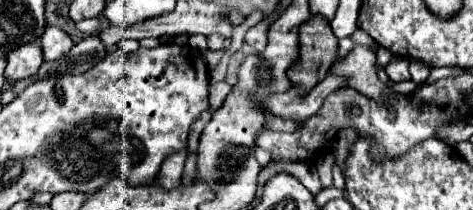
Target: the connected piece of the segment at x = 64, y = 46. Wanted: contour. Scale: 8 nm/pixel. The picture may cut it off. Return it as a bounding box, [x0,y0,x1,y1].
[40,26,74,60]

